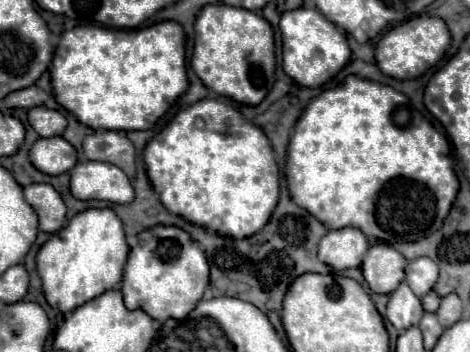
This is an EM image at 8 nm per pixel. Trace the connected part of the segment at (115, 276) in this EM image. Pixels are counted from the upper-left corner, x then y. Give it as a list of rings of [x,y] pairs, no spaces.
[[[109,208],[79,212],[63,230],[53,234],[37,252],[37,272],[51,308],[71,312],[73,308],[111,290],[123,278],[123,266],[129,254],[123,222]]]

